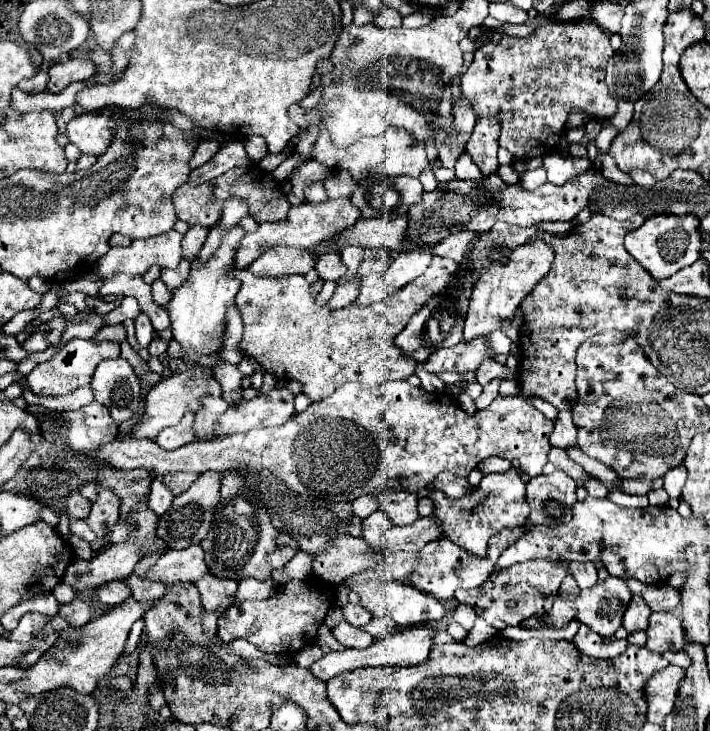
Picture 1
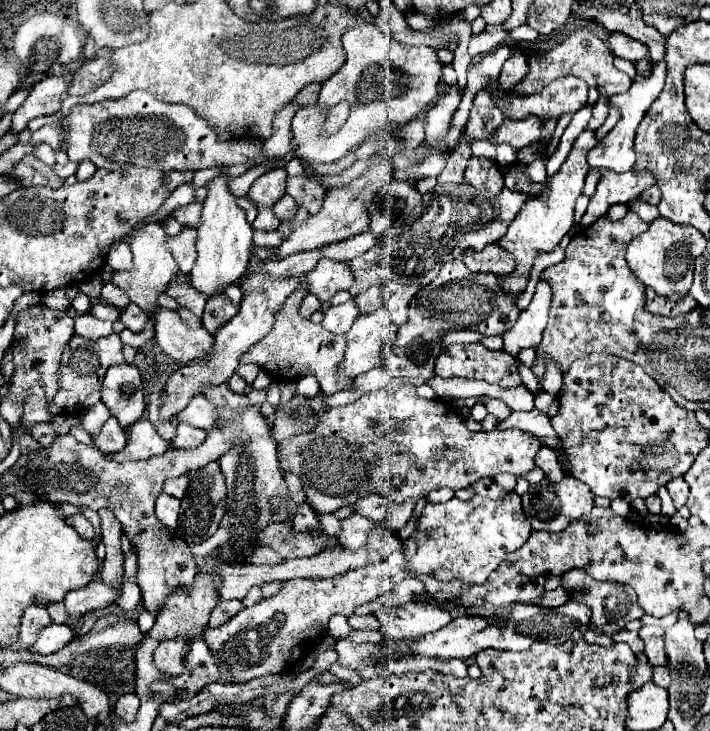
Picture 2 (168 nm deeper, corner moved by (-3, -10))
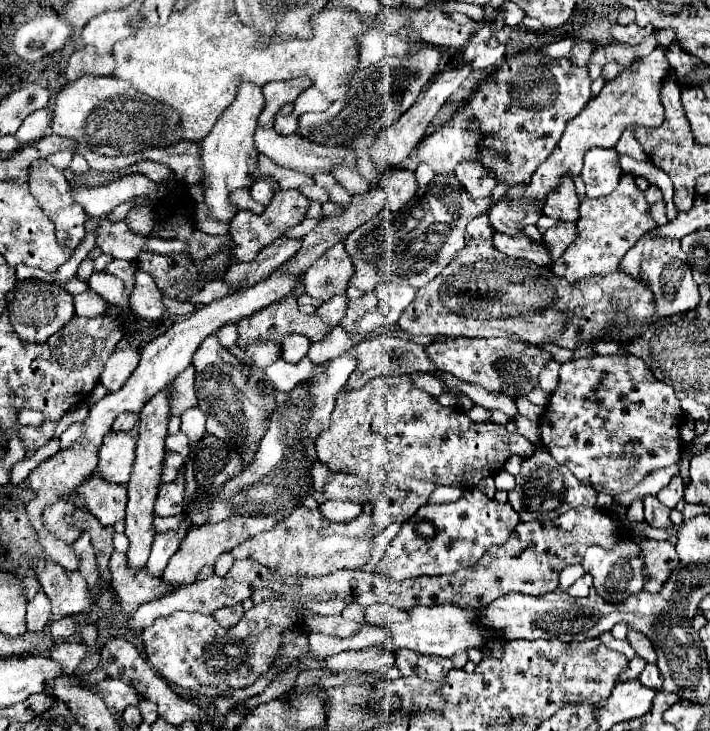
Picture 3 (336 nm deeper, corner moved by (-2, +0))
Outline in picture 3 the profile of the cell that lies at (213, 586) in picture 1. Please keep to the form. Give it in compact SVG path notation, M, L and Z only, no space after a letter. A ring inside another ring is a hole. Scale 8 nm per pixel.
M235 604L235 606L229 606L229 608L217 610L213 616L215 616L215 620L217 620L223 628L229 628L229 626L235 626L235 624L241 620L243 612L245 612L243 606L241 606L241 604Z

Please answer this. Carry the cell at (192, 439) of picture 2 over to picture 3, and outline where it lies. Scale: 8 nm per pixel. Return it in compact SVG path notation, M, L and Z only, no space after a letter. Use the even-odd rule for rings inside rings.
M189 408L181 414L181 432L189 438L189 442L197 442L205 436L205 414L201 408Z

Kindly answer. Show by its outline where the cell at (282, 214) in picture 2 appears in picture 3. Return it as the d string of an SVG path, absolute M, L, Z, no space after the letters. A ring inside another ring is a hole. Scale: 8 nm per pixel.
M279 190L279 192L275 192L271 204L265 208L263 214L253 214L251 210L239 210L229 226L231 238L235 242L235 250L233 250L235 260L237 262L255 260L255 256L261 252L261 248L271 244L275 238L279 238L281 234L285 234L287 230L291 230L305 218L309 204L311 204L309 198L305 198L299 190Z

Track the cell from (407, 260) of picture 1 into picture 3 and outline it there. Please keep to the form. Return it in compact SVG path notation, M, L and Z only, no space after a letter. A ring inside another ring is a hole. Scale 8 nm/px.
M379 284L375 288L377 294L377 310L385 316L389 326L395 326L403 310L413 302L415 288L409 284Z

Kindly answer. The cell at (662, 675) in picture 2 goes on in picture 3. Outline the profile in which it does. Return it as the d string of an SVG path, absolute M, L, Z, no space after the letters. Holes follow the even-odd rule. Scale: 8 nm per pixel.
M647 664L645 666L645 670L641 672L641 676L637 678L637 680L641 680L641 684L643 686L649 686L651 690L661 690L661 686L663 686L663 678L661 678L661 672L659 672L659 668L655 666L655 664Z

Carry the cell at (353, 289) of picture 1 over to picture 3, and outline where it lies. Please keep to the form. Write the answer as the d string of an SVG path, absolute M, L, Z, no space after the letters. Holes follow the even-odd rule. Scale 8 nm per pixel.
M333 296L331 300L327 300L327 302L323 302L321 306L317 306L315 314L321 316L323 322L325 322L325 324L329 326L329 330L331 330L331 328L335 328L335 326L341 322L341 318L345 316L345 308L347 308L347 298L345 298L345 296Z

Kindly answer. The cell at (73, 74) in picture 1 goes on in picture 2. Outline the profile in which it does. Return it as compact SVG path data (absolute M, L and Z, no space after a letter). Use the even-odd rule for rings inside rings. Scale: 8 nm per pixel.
M48 76L40 80L32 90L26 102L12 116L12 132L22 132L32 118L50 116L60 110L62 94L68 90L70 80L64 76Z

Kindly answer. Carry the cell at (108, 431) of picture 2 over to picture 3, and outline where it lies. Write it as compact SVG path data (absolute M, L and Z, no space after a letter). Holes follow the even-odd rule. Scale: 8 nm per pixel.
M125 412L125 414L121 414L121 416L113 422L113 430L115 430L115 432L123 432L123 430L129 432L129 430L137 424L137 418L139 418L139 416L133 414L133 412Z

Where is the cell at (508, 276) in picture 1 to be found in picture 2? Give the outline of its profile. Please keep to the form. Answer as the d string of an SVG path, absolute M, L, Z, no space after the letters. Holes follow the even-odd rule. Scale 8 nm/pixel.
M582 132L574 140L574 146L572 146L568 158L564 160L560 172L546 180L548 188L542 194L538 194L538 196L534 196L532 200L526 202L526 206L518 212L514 222L508 226L506 236L498 242L500 248L506 248L506 252L510 252L516 258L514 272L498 276L498 286L508 296L518 296L518 294L522 294L526 290L528 280L530 280L530 272L532 272L532 266L534 266L534 260L540 254L540 250L552 252L560 244L562 236L574 226L574 202L582 194L582 190L584 190L584 180L586 180L590 170L587 156L594 146L596 146L594 134L592 132Z

